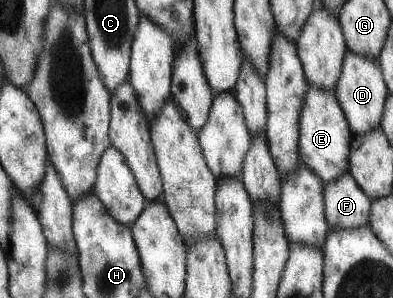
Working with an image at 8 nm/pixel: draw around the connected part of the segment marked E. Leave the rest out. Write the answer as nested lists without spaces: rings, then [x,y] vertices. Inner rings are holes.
[[[308,85],[297,121],[297,156],[299,163],[305,165],[323,183],[327,183],[347,172],[352,132],[348,127],[340,104],[333,90]]]

